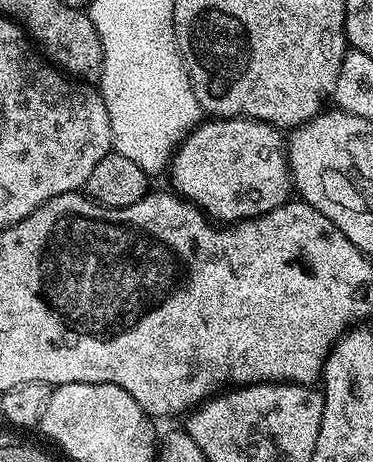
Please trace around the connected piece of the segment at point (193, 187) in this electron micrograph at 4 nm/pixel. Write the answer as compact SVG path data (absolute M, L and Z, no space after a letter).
M222 117L219 119L204 119L200 124L180 142L176 152L173 153L170 162L170 174L172 173L171 188L179 196L189 200L192 204L200 208L213 222L216 223L235 223L238 221L249 221L251 217L260 217L263 213L274 211L282 207L293 196L294 186L292 184L292 172L288 166L288 151L286 148L286 137L277 126L266 123L265 121L255 121L249 117Z

